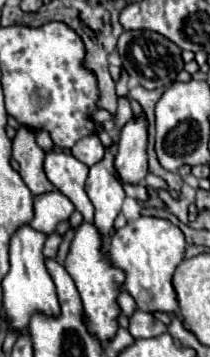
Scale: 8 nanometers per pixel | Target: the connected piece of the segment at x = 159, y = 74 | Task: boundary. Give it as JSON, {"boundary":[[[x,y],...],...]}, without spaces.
{"boundary":[[[135,30],[135,32],[123,32],[119,36],[117,50],[121,54],[121,62],[125,70],[129,72],[131,78],[135,78],[143,88],[153,90],[153,88],[169,88],[175,82],[175,76],[183,70],[183,60],[181,60],[181,48],[175,46],[171,40],[163,38],[157,32],[151,30]]]}

